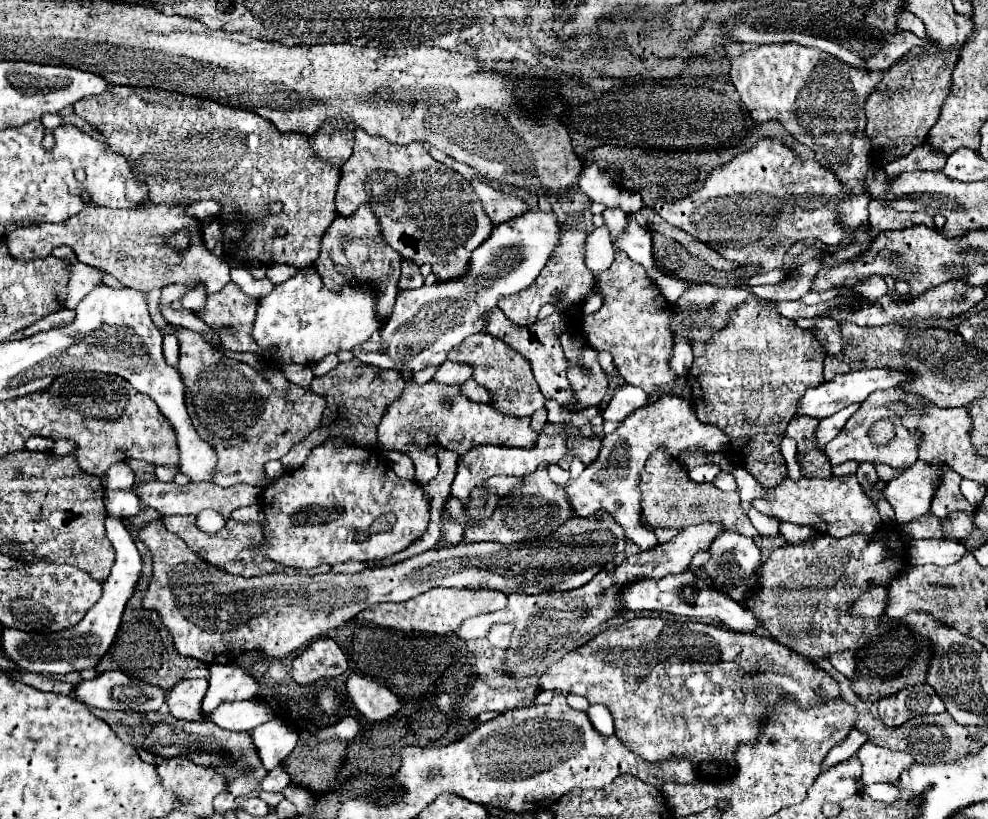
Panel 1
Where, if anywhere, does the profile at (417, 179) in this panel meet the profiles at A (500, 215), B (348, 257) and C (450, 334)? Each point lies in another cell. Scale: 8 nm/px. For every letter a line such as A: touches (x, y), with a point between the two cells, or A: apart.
A: touches (482, 204)
B: touches (379, 225)
C: touches (470, 258)

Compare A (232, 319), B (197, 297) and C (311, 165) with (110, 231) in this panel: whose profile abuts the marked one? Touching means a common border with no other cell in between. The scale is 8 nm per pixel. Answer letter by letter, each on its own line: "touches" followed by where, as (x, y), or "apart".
A: touches (219, 290)
B: touches (199, 287)
C: touches (170, 203)

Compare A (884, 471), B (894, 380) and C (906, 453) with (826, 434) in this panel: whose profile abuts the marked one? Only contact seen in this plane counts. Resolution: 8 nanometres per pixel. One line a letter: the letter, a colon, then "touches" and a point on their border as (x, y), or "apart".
A: apart
B: touches (839, 410)
C: touches (842, 427)

